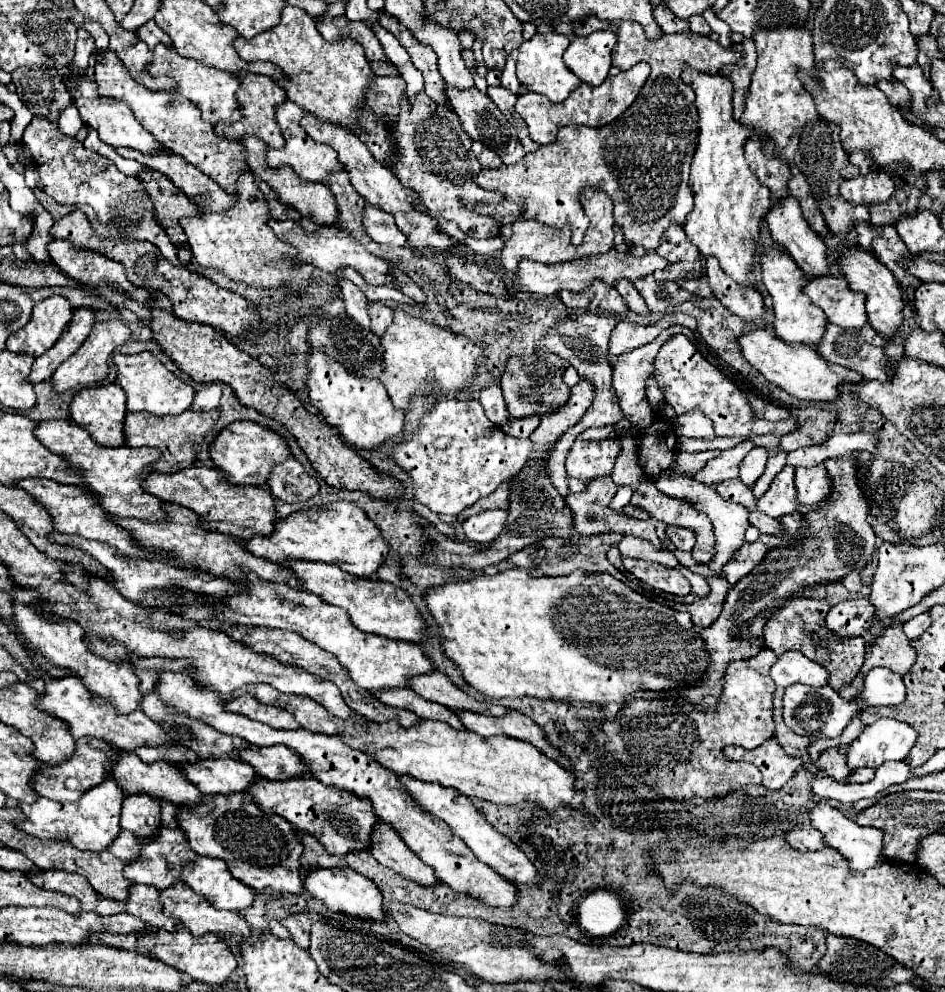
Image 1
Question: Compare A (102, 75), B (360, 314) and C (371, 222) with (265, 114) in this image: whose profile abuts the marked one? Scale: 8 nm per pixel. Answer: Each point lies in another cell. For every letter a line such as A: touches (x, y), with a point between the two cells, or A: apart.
A: touches (225, 138)
B: apart
C: apart

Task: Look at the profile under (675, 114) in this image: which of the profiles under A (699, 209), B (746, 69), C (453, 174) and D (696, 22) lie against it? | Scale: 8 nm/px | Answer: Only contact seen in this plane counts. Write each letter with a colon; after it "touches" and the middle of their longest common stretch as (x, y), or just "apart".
A: touches (698, 131)
B: touches (737, 61)
C: touches (488, 204)
D: touches (698, 33)

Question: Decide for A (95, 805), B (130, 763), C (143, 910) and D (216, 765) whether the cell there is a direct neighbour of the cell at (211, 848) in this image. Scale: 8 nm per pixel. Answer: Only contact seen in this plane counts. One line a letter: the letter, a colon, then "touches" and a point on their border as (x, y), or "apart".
A: apart
B: touches (193, 805)
C: apart
D: touches (225, 794)

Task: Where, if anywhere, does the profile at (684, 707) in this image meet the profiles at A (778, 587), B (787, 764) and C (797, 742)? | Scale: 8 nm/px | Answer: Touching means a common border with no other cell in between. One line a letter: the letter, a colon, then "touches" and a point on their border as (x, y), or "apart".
A: touches (736, 660)
B: touches (745, 761)
C: touches (772, 711)

